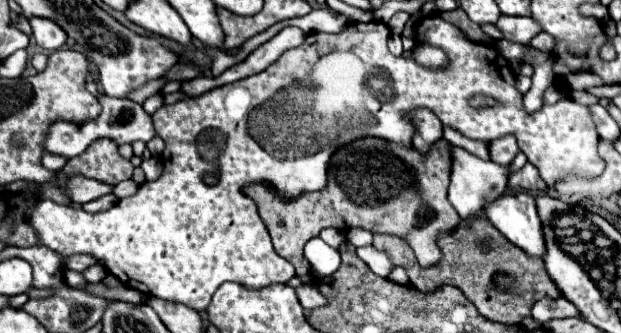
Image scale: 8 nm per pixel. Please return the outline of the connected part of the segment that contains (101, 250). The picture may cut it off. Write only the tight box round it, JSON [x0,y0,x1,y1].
[30,16,604,312]

